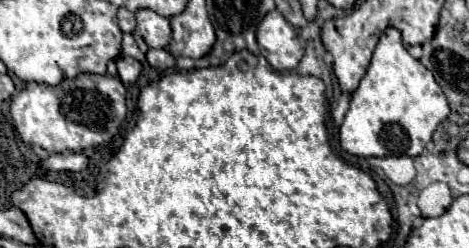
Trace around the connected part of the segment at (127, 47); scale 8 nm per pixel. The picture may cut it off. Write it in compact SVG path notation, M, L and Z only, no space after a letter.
M124 34L124 40L122 40L122 54L126 56L132 56L136 60L144 60L144 54L140 52L138 44L134 42L134 36L132 34Z

